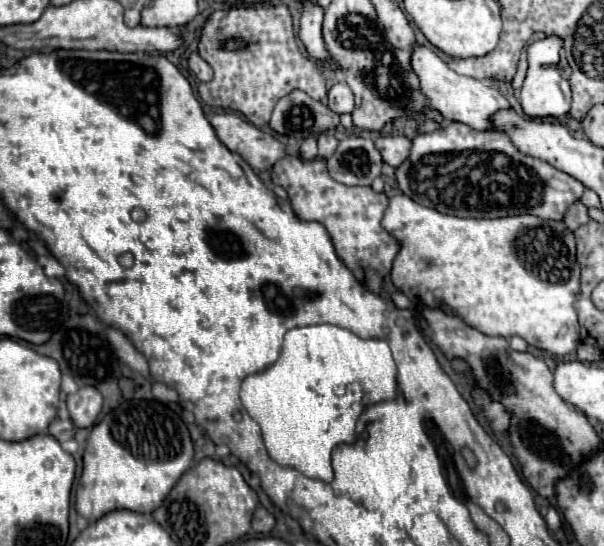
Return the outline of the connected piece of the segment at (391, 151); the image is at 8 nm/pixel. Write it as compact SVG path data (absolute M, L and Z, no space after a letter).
M387 135L387 137L379 137L375 141L375 147L379 149L385 163L389 163L391 167L399 167L407 159L411 141L401 135Z

